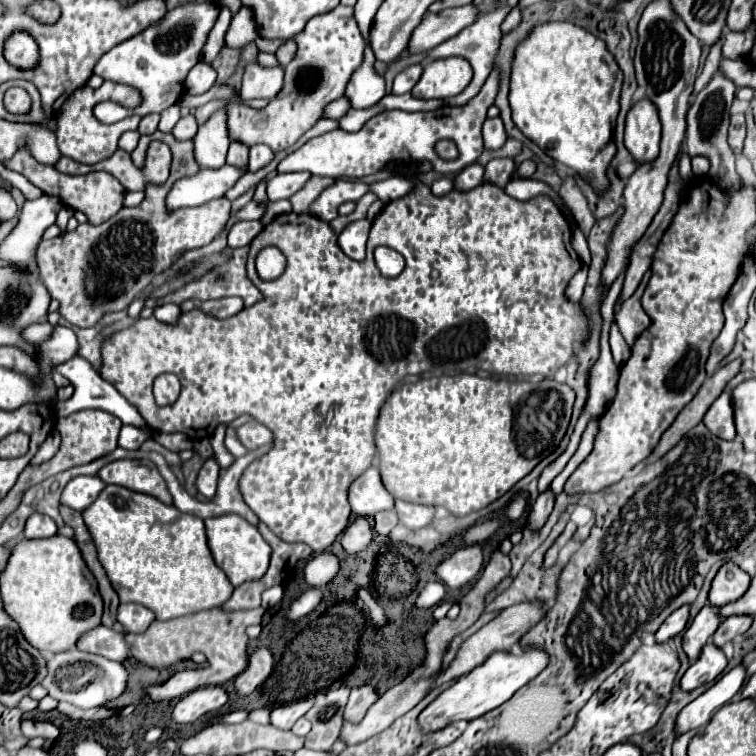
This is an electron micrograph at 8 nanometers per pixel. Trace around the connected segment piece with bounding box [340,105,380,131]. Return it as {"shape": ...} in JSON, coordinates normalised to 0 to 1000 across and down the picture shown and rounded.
{"shape":[[[495,139],[489,144],[481,144],[481,147],[474,147],[474,144],[463,144],[452,157],[450,157],[450,168],[458,171],[458,173],[474,173],[479,171],[479,165],[495,155],[497,149],[503,149],[503,142]]]}

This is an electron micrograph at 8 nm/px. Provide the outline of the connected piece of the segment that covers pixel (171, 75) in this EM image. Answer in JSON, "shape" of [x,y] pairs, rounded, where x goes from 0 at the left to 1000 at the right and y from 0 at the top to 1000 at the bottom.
{"shape":[[[249,4],[243,9],[235,9],[230,15],[222,15],[209,33],[198,33],[193,44],[185,44],[183,49],[175,49],[172,54],[164,54],[161,60],[153,60],[151,65],[140,67],[127,89],[124,97],[135,104],[146,104],[153,110],[175,112],[188,123],[188,139],[183,144],[167,144],[156,136],[132,136],[124,142],[124,152],[135,163],[153,163],[172,152],[198,152],[198,149],[214,149],[225,139],[235,136],[235,131],[243,126],[243,104],[249,94],[265,81],[267,62],[272,57],[272,49],[280,38],[280,33],[288,25],[288,4]]]}

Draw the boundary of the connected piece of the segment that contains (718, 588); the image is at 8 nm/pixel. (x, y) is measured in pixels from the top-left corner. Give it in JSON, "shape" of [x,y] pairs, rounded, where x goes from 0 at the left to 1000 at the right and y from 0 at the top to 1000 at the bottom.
{"shape":[[[960,745],[955,747],[955,753],[947,758],[939,784],[937,784],[937,795],[942,803],[955,803],[963,800],[974,792],[979,792],[992,774],[992,763],[971,745]]]}

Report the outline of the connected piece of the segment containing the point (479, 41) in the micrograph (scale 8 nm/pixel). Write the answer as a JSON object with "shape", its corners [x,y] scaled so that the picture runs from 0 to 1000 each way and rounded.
{"shape":[[[675,7],[659,9],[659,12],[653,12],[653,15],[643,17],[643,20],[638,20],[627,33],[616,36],[614,41],[608,41],[608,44],[606,44],[603,49],[598,49],[595,54],[582,57],[579,62],[574,62],[574,65],[569,65],[569,67],[563,70],[563,78],[582,78],[582,75],[606,73],[606,75],[614,75],[614,78],[624,86],[626,102],[623,108],[608,126],[593,131],[593,134],[590,134],[593,139],[614,139],[614,136],[619,136],[619,134],[635,120],[635,115],[640,112],[643,102],[648,99],[648,94],[651,94],[651,89],[653,89],[653,81],[656,81],[656,75],[659,75],[659,67],[661,67],[661,52],[664,52],[661,33],[664,33],[664,28],[672,22],[675,15],[677,15]]]}

